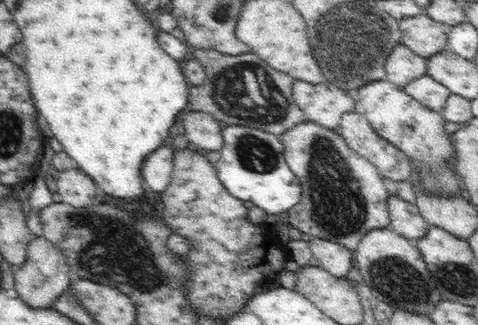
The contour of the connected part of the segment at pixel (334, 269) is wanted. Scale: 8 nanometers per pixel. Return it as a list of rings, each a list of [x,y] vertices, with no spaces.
[[[314,237],[307,243],[318,266],[337,278],[346,278],[348,271],[353,267],[353,251],[320,237]]]

